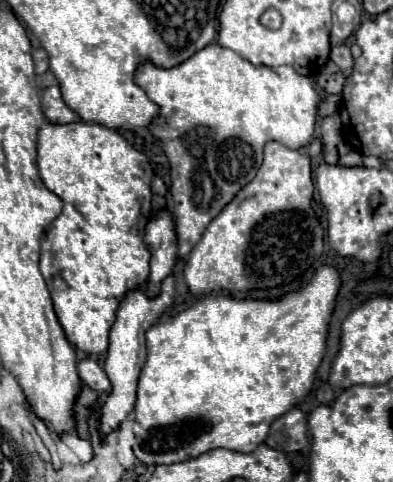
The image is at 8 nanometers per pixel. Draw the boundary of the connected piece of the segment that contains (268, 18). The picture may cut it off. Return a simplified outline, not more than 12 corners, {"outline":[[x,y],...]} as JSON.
{"outline":[[266,10],[260,24],[276,30],[282,24],[278,10]]}

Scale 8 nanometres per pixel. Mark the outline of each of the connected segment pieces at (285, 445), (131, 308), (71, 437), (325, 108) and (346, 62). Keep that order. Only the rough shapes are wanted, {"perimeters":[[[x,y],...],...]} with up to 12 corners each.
{"perimeters":[[[294,408],[280,416],[266,438],[274,450],[308,446],[306,416]],[[174,276],[158,298],[132,290],[110,330],[104,370],[112,392],[102,434],[134,408],[146,362],[144,334],[172,304]],[[76,434],[62,436],[66,446],[76,452],[82,462],[94,458],[88,440]],[[326,96],[318,106],[320,116],[334,114],[340,96]],[[332,46],[334,60],[346,76],[350,76],[354,60],[350,48]]]}

